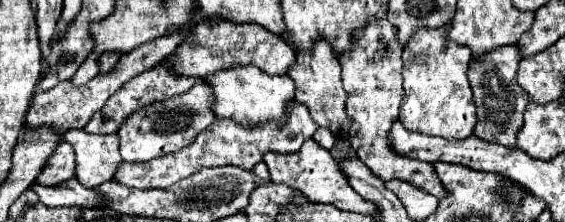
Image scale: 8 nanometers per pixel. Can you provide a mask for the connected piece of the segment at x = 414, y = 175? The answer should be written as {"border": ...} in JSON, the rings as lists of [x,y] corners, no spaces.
{"border":[[[370,20],[366,28],[356,32],[358,46],[340,56],[342,64],[342,84],[348,94],[346,112],[352,118],[350,144],[356,150],[358,158],[384,182],[402,180],[424,192],[430,192],[438,200],[448,196],[446,188],[438,180],[432,164],[412,158],[402,158],[388,148],[388,128],[392,120],[398,118],[398,110],[404,98],[402,90],[402,48],[396,44],[396,30],[384,20]]]}

